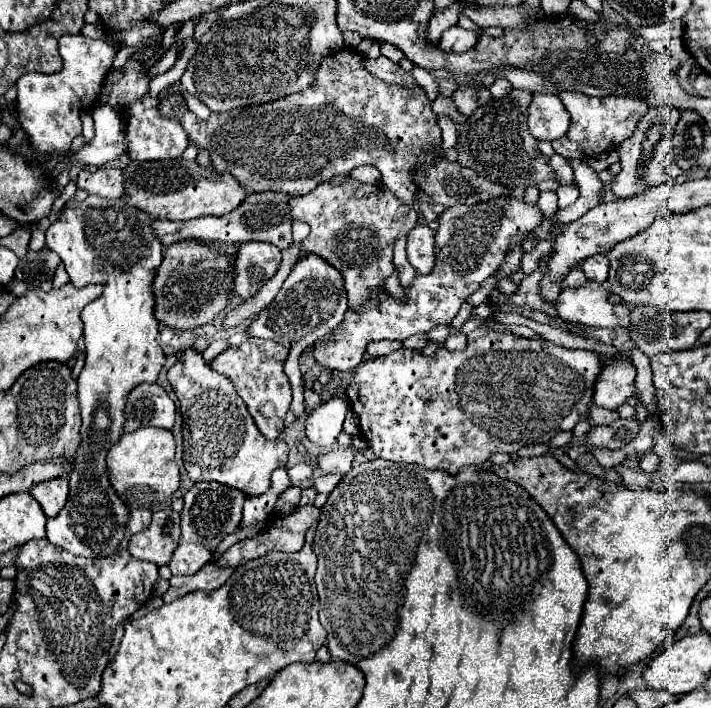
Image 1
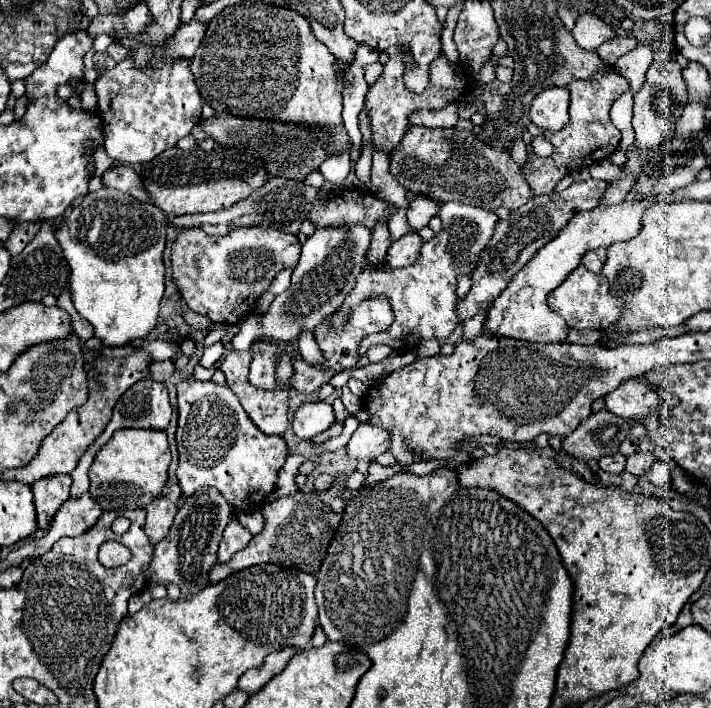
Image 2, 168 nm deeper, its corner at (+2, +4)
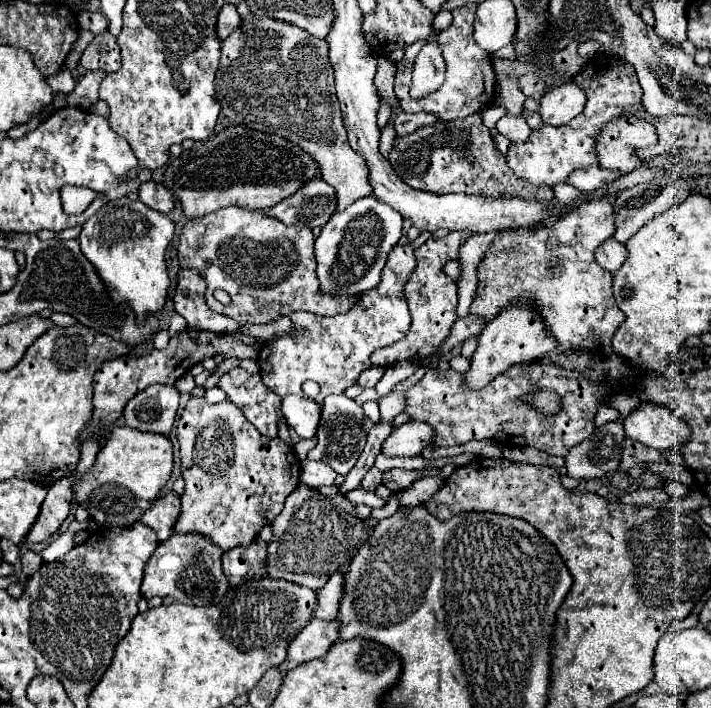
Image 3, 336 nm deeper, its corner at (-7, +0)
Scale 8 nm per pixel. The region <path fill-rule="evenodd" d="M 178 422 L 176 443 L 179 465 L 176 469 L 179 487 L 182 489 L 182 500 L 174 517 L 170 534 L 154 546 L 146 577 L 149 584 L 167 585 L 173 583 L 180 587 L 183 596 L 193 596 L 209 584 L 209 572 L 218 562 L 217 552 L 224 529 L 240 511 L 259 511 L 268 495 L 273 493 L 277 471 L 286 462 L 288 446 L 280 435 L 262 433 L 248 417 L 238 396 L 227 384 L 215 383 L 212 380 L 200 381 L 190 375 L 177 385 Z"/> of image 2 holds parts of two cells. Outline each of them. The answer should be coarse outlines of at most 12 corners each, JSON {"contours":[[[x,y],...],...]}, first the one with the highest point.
{"contours":[[[227,384],[176,385],[181,498],[262,510],[289,456]],[[215,488],[183,498],[154,546],[149,584],[209,584],[237,512]]]}

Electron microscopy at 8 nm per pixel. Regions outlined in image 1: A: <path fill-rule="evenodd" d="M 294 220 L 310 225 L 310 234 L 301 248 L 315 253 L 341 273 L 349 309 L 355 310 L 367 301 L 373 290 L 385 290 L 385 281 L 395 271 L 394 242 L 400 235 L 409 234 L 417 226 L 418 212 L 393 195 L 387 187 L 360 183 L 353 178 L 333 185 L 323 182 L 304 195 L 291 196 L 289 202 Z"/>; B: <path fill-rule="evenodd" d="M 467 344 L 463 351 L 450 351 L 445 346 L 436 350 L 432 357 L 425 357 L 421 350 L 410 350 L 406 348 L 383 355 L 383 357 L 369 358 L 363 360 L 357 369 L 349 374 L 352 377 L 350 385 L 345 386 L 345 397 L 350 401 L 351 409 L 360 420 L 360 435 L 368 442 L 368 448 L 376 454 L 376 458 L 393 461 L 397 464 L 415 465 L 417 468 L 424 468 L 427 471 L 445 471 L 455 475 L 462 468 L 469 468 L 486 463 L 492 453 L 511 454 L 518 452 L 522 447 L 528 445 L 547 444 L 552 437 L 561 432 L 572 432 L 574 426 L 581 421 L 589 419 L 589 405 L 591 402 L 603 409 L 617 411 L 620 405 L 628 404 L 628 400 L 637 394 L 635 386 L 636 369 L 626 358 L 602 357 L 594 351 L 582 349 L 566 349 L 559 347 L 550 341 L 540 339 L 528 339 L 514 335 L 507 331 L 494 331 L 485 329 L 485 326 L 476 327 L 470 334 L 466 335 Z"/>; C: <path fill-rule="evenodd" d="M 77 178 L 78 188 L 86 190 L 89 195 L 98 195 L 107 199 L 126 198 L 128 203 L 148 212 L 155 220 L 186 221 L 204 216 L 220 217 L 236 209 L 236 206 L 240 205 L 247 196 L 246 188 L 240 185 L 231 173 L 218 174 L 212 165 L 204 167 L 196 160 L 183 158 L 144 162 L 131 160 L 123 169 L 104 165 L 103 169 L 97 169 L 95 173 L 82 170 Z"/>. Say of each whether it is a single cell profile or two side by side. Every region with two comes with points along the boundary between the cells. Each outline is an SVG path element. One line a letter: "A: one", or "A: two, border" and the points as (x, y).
A: one
B: two, border (603, 357), (604, 361), (594, 386), (593, 401)
C: two, border (123, 169), (124, 183), (125, 197)

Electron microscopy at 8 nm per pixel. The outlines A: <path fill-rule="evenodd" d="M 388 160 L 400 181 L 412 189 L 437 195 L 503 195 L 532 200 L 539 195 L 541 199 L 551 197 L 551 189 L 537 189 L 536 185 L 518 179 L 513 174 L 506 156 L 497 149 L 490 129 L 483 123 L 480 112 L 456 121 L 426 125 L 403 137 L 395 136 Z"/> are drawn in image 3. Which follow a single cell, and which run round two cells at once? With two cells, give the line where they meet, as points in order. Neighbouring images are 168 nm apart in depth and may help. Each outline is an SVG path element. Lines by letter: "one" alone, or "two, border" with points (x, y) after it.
A: one

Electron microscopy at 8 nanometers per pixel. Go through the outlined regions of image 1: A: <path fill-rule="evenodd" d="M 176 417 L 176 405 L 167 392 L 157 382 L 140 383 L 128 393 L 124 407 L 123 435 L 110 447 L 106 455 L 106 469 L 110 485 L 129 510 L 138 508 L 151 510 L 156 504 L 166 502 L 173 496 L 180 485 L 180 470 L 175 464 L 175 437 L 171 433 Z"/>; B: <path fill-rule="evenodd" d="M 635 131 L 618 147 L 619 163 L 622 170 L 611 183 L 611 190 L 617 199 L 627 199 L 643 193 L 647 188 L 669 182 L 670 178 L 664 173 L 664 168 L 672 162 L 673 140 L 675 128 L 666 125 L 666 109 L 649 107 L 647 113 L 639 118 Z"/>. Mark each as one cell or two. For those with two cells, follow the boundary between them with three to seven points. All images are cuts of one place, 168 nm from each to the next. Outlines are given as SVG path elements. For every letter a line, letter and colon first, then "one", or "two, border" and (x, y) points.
A: two, border (170, 430), (158, 427), (141, 427), (123, 432)
B: one

